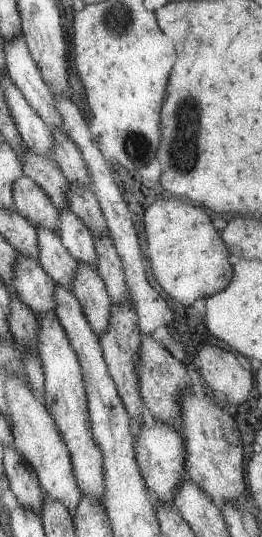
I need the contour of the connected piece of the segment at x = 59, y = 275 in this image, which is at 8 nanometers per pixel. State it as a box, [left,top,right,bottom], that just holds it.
[36,226,78,290]

